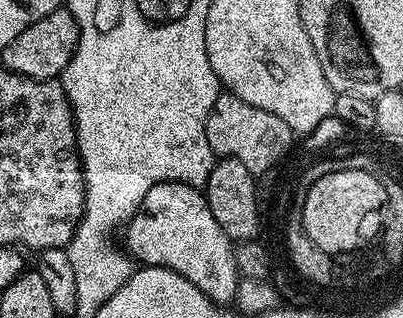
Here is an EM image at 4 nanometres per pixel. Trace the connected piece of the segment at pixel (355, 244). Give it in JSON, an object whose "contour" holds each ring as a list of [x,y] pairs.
{"contour":[[[349,169],[347,172],[330,173],[314,182],[304,199],[303,233],[332,257],[342,251],[355,251],[366,239],[376,238],[377,224],[387,202],[383,179],[376,172]]]}

